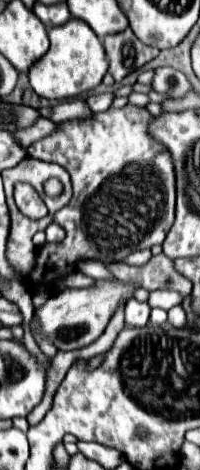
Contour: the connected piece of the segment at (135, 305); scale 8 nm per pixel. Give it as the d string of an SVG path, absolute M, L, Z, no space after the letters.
M130 299L124 309L125 323L130 326L144 327L150 317L148 303L140 303L136 299Z

